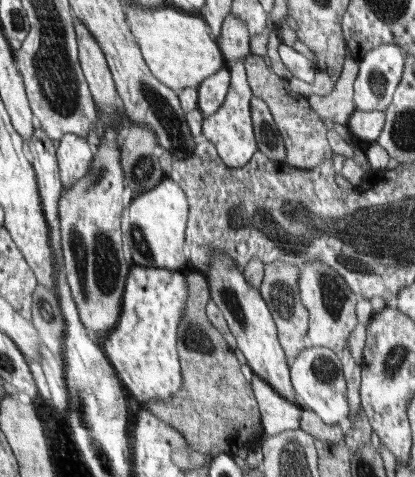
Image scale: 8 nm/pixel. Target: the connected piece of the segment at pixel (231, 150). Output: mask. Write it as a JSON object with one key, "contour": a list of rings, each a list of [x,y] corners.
{"contour":[[[247,57],[239,58],[230,64],[230,87],[227,97],[222,101],[219,109],[208,115],[202,121],[202,134],[211,143],[216,144],[215,151],[229,168],[240,168],[251,161],[253,154],[257,151],[256,135],[253,135],[253,125],[249,115],[249,99],[251,95],[251,85],[247,85],[245,77],[245,66]]]}

